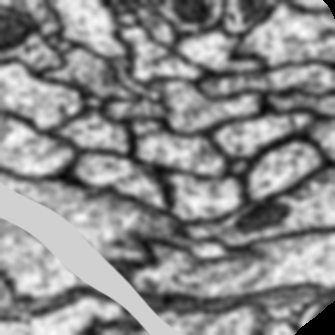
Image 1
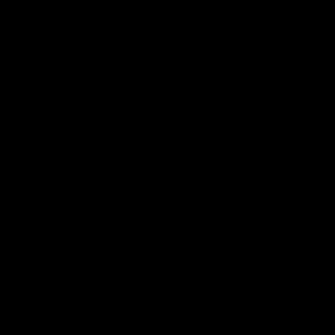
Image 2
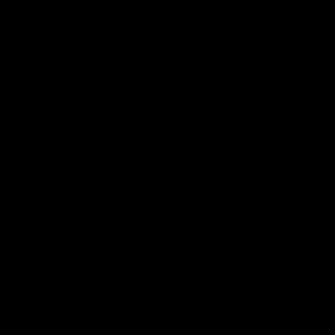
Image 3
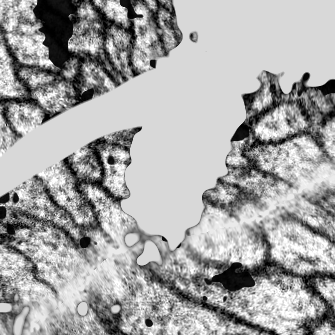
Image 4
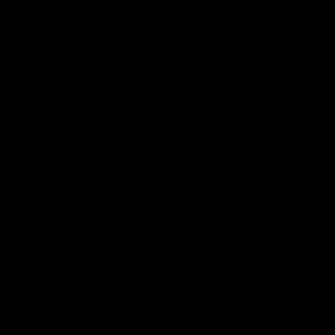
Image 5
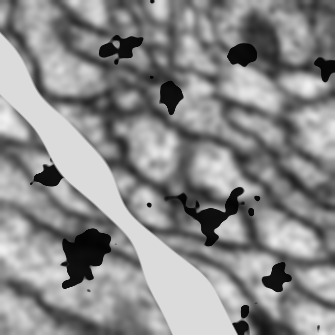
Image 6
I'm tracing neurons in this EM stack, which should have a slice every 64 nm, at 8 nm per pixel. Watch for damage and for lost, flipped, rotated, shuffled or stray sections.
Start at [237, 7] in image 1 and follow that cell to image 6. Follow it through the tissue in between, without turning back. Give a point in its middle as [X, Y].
[299, 85]

